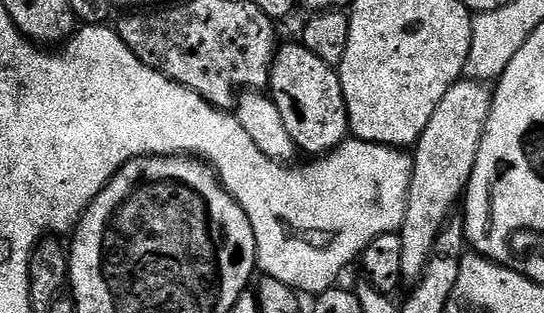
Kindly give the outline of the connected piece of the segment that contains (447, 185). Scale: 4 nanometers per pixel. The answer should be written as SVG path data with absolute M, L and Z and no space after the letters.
M462 79L456 81L439 99L439 107L435 107L435 115L431 115L431 123L423 127L423 135L419 135L415 148L412 150L413 174L411 187L407 191L405 218L400 227L403 243L403 278L406 282L415 283L423 275L423 271L433 254L437 236L446 221L450 220L449 209L458 208L464 198L465 190L469 188L469 180L475 171L475 159L479 155L479 147L483 139L485 124L493 106L493 89L484 81Z

